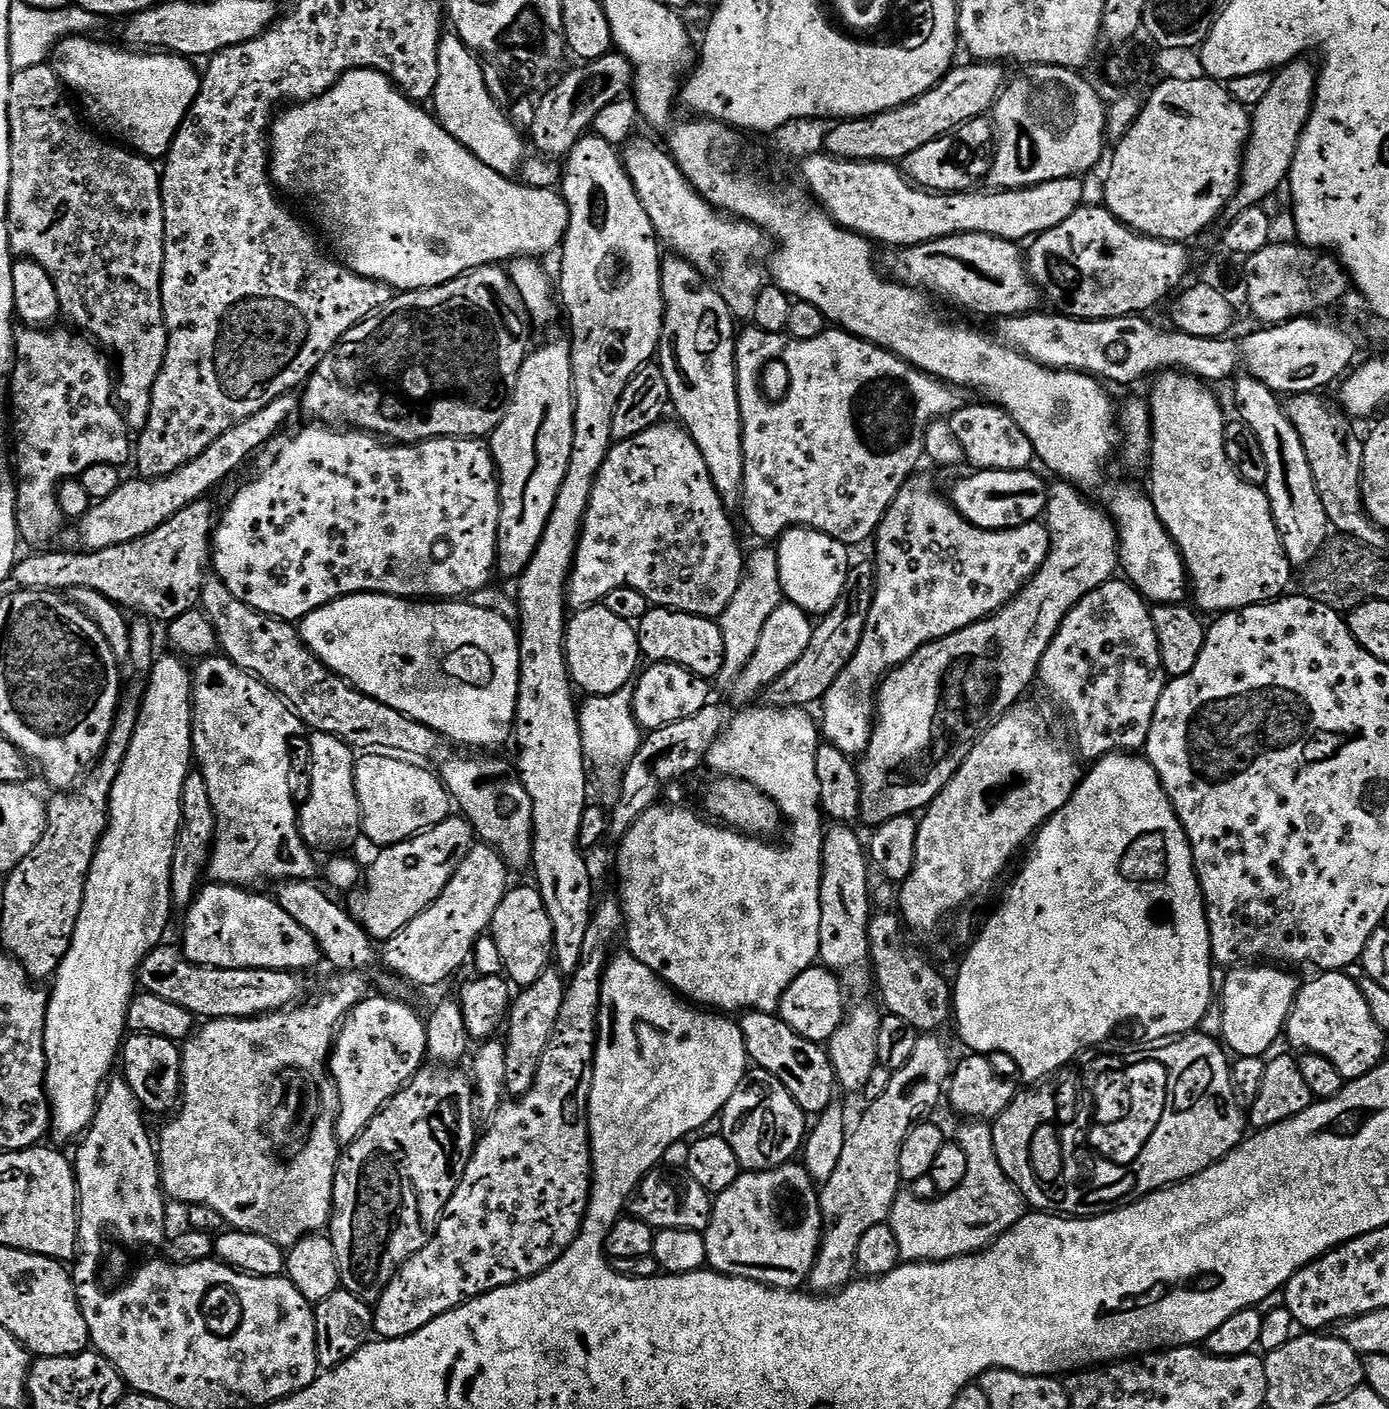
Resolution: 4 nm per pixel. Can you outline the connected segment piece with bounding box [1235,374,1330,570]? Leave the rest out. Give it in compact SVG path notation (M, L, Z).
M1247 374L1241 375L1235 384L1239 423L1254 430L1262 445L1262 454L1266 454L1266 491L1282 546L1286 550L1286 558L1292 563L1293 569L1307 569L1328 543L1330 525L1326 510L1322 510L1322 498L1318 498L1318 486L1314 486L1314 474L1310 474L1310 462L1306 462L1302 440L1290 422L1281 397L1272 392L1270 386Z

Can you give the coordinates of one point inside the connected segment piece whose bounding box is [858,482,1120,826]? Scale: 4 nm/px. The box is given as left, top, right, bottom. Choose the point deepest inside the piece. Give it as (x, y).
(930, 711)

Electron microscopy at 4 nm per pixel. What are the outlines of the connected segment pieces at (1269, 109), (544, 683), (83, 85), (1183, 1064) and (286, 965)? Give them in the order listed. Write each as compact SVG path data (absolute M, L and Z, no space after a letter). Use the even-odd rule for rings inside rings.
M1301 58L1279 69L1275 73L1266 98L1251 109L1252 135L1245 149L1245 166L1241 169L1240 187L1226 209L1229 217L1242 214L1242 210L1255 208L1268 195L1277 194L1285 187L1288 171L1294 162L1298 142L1304 133L1306 122L1312 113L1312 103L1316 101L1316 78L1318 68L1315 63L1307 64Z
M595 134L583 135L563 161L562 195L568 207L568 229L558 252L558 256L561 256L558 300L563 311L564 308L568 311L568 324L572 327L572 395L576 401L574 442L570 450L570 462L566 466L566 478L558 490L558 498L546 522L542 542L538 550L534 550L534 558L530 558L524 575L518 580L520 689L516 699L514 741L520 751L518 775L532 803L530 868L536 871L534 884L540 889L546 914L550 914L555 967L561 973L570 974L582 958L586 930L590 930L592 921L594 899L592 876L588 873L587 862L580 857L582 849L579 846L579 826L584 809L590 804L590 772L583 754L579 715L576 704L574 706L572 702L574 685L568 675L568 659L564 656L568 578L576 562L576 547L580 544L580 531L584 529L586 510L590 506L590 494L594 490L598 470L602 470L602 462L606 462L606 454L614 443L614 410L632 380L632 375L649 363L660 347L660 335L664 329L664 299L660 281L662 244L650 222L650 214L646 214L632 180L628 177L617 145Z
M87 35L69 36L59 41L54 48L57 78L65 89L81 92L87 119L92 119L93 125L101 124L109 137L123 142L141 156L167 157L192 103L198 98L201 73L195 72L193 61L183 56L163 50L111 48L98 41Z
M1209 1036L1207 1039L1193 1037L1169 1048L1167 1058L1171 1064L1169 1070L1171 1091L1166 1102L1165 1113L1162 1114L1158 1128L1146 1142L1145 1149L1133 1162L1136 1168L1132 1168L1132 1172L1128 1170L1128 1176L1124 1176L1124 1180L1120 1180L1120 1184L1116 1184L1112 1192L1104 1192L1104 1200L1100 1200L1100 1204L1104 1204L1105 1212L1114 1212L1117 1208L1124 1208L1135 1200L1141 1200L1144 1196L1157 1192L1160 1188L1166 1188L1186 1181L1191 1176L1197 1176L1202 1170L1217 1164L1223 1156L1229 1156L1246 1139L1246 1131L1244 1132L1246 1112L1245 1109L1244 1112L1240 1109L1242 1101L1237 1096L1236 1087L1232 1081L1232 1065L1225 1045L1215 1036Z
M208 882L197 891L192 897L192 903L187 905L184 916L184 944L182 943L182 951L191 962L191 964L201 964L202 966L210 966L211 968L261 968L262 970L282 970L283 972L307 973L307 968L312 968L316 963L321 963L320 948L316 945L316 939L306 930L302 930L302 926L298 926L298 922L294 922L290 918L290 914L286 914L286 910L282 910L282 906L277 904L271 895L259 896L256 890L245 890L240 886L230 884L218 884Z

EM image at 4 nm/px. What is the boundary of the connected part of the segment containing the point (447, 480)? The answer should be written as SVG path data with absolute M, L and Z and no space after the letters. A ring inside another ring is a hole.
M316 426L316 429L304 428L301 432L293 434L289 440L284 440L280 444L280 449L276 452L276 457L265 466L264 472L260 472L232 501L228 504L228 509L224 513L219 513L214 524L214 531L210 541L212 545L211 567L214 569L215 579L221 580L238 598L238 602L246 602L254 610L258 610L263 616L272 616L276 620L286 620L289 622L299 622L314 610L326 606L343 596L353 596L359 592L377 592L387 596L403 596L405 598L468 598L472 592L480 591L489 587L493 583L492 576L496 572L496 542L498 540L498 518L500 517L500 486L496 474L496 463L492 461L492 453L487 447L484 448L479 439L469 438L466 440L427 440L424 444L406 444L403 446L393 446L388 442L381 442L377 437L359 430L333 430L328 426Z

